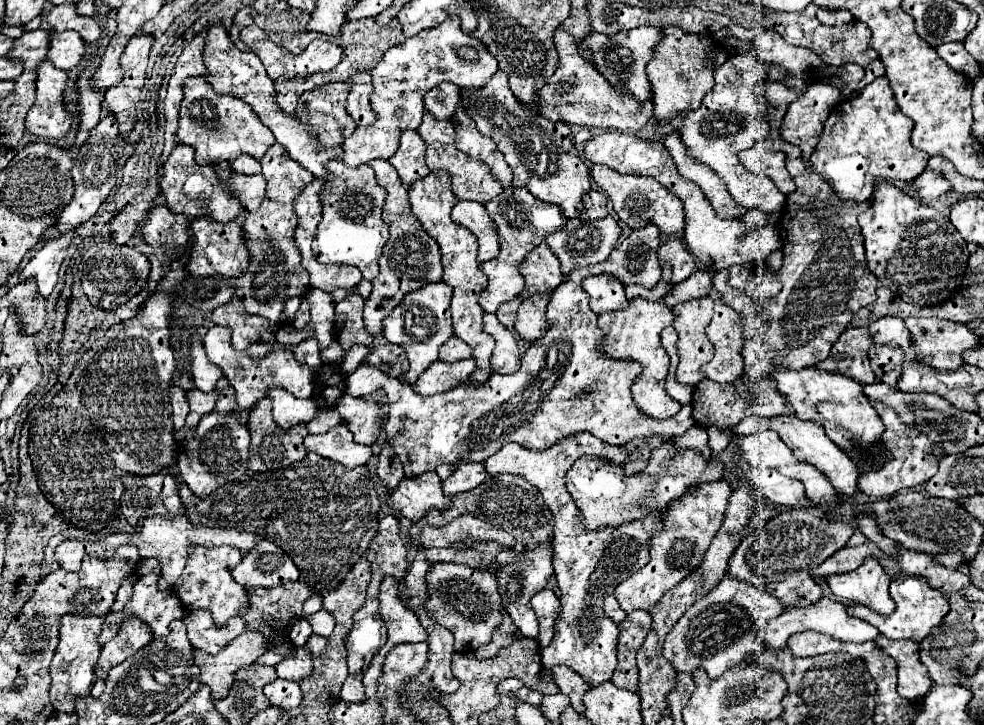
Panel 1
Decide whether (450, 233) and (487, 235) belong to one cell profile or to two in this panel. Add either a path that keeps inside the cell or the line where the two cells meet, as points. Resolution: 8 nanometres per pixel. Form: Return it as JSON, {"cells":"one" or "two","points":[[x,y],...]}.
{"cells":"two","points":[[458,201],[451,210],[451,220],[455,224],[471,230],[477,237],[478,242]]}

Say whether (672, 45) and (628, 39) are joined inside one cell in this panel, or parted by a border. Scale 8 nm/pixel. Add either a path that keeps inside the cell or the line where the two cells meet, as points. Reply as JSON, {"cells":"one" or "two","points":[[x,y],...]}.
{"cells":"two","points":[[652,99],[654,94],[646,69],[649,62],[654,58],[658,43],[661,43],[664,38],[663,29]]}

